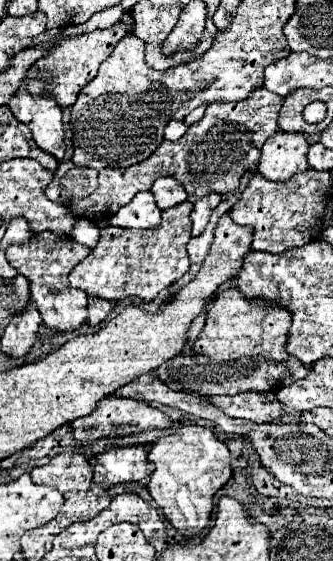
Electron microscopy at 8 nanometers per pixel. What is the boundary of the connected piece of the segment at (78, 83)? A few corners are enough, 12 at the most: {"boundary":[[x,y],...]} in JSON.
{"boundary":[[124,24],[62,38],[30,70],[52,74],[58,106],[72,106]]}

